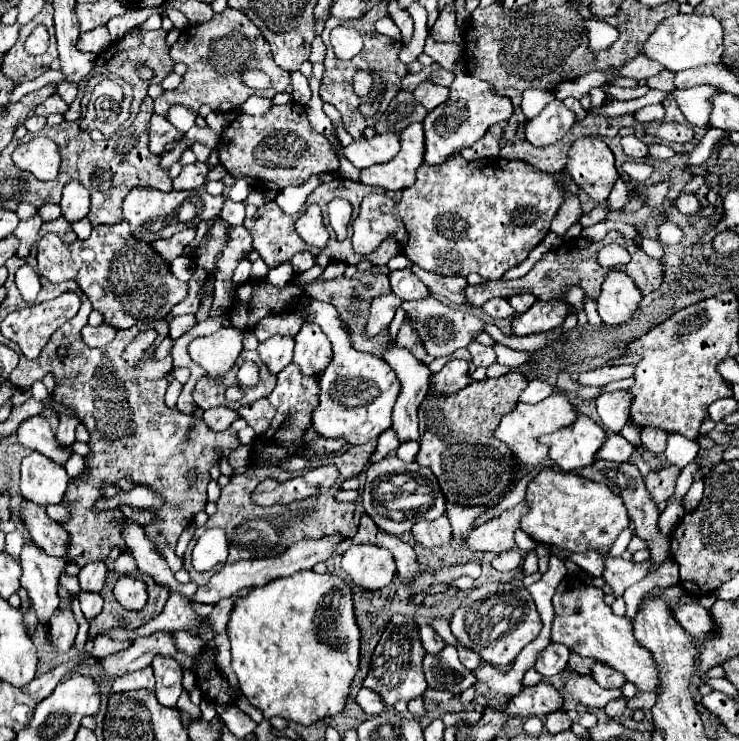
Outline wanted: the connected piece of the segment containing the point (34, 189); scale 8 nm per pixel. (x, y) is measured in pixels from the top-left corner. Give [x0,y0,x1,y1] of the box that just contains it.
[28,96,172,226]

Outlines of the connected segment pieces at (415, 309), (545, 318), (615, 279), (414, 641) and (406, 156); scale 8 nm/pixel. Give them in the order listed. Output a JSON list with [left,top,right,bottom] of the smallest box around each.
[[402,298,484,358],[512,300,568,336],[598,270,640,326],[364,614,428,708],[360,124,424,192]]

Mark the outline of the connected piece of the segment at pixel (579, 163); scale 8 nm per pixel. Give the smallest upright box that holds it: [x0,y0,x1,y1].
[566,138,618,202]

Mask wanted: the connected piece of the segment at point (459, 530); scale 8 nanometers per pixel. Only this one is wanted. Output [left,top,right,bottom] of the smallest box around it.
[446,504,492,544]

